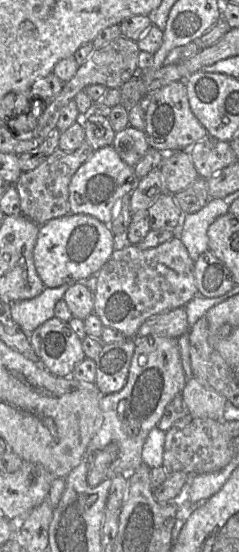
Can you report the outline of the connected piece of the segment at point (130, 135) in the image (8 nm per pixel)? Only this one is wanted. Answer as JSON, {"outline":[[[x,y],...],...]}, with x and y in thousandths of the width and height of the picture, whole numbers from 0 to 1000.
{"outline":[[[531,228],[481,241],[469,266],[519,295],[561,303],[607,281],[623,263],[598,237]]]}

